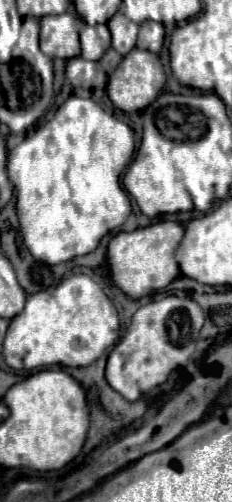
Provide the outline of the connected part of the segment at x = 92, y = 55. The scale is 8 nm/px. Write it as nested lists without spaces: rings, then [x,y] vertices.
[[[107,24],[84,25],[80,29],[82,57],[88,61],[98,61],[111,46],[111,34]]]

